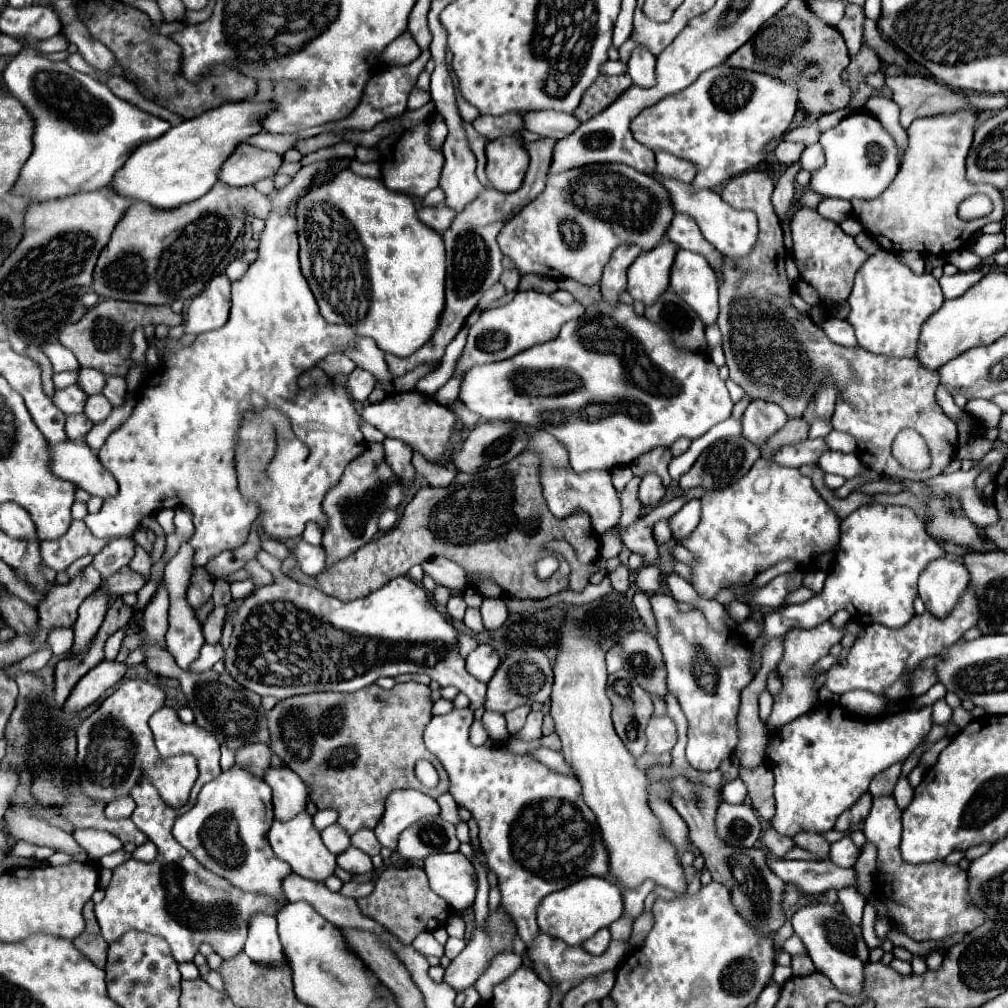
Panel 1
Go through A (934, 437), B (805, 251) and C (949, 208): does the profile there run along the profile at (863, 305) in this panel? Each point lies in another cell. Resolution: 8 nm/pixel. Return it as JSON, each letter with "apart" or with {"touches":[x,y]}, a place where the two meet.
{"A":{"touches":[883,354]},"B":{"touches":[854,275]},"C":{"touches":[890,250]}}

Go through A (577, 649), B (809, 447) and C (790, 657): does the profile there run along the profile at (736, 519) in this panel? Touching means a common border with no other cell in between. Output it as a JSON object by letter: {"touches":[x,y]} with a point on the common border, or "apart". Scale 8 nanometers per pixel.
{"A":"apart","B":{"touches":[783,464]},"C":"apart"}

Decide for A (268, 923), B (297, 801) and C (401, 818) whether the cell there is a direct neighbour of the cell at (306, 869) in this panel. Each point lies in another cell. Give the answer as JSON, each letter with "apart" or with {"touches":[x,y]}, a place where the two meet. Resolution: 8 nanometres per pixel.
{"A":"apart","B":{"touches":[289,819]},"C":"apart"}

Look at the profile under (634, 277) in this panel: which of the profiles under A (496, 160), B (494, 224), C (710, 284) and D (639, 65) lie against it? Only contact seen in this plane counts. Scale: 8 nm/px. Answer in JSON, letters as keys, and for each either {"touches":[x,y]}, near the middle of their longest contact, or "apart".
{"A":"apart","B":"apart","C":{"touches":[671,266]},"D":"apart"}

